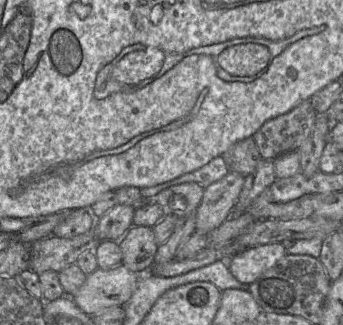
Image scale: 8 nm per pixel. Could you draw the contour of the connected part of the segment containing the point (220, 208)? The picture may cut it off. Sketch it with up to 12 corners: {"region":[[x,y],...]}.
{"region":[[229,172],[204,189],[195,231],[234,214],[244,181]]}

